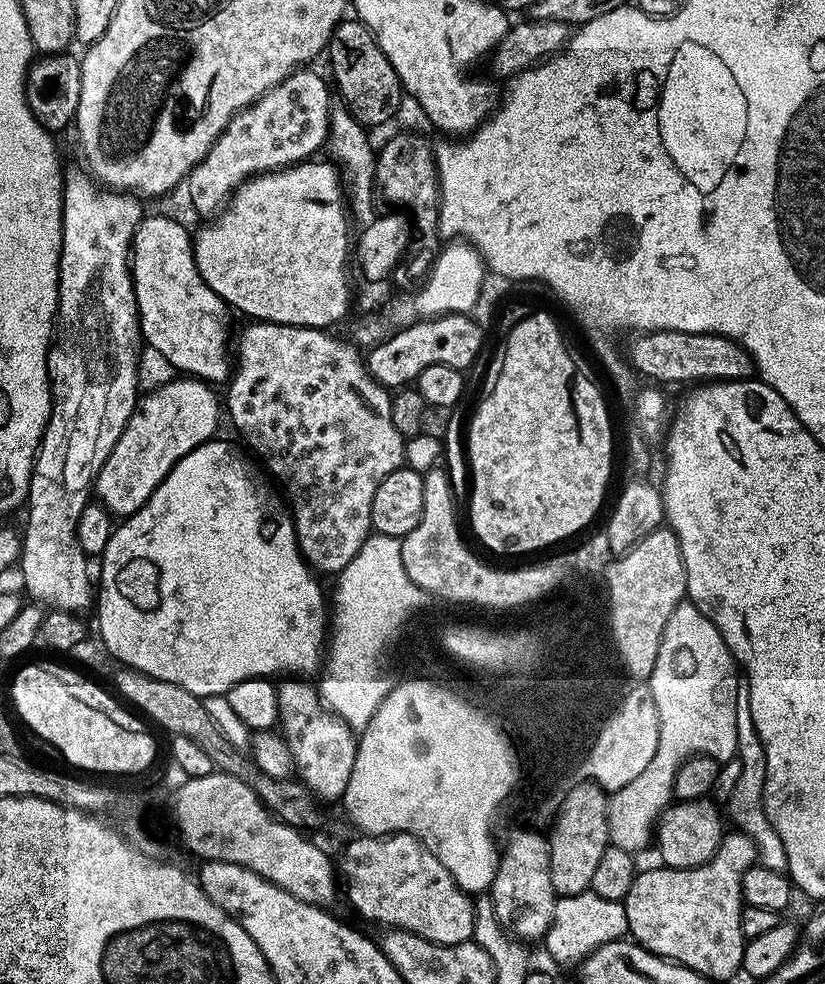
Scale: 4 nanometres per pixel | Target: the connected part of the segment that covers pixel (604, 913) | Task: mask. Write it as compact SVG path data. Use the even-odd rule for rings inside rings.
M589 890L580 895L561 896L557 899L554 918L542 938L542 944L545 944L554 961L576 966L598 946L623 939L628 933L628 919L623 903L602 898L597 892Z

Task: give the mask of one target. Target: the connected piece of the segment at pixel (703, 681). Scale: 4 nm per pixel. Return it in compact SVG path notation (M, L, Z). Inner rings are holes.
M685 602L680 604L674 614L670 614L670 622L666 622L666 630L662 630L662 646L658 646L658 662L654 662L654 670L652 676L647 681L650 690L653 691L654 703L657 706L658 712L658 746L654 752L653 760L646 766L645 772L640 776L638 783L634 783L619 793L618 798L624 805L620 808L620 820L618 816L618 824L624 827L624 832L636 844L644 844L648 840L648 831L652 828L652 819L663 810L668 804L668 799L674 796L674 781L680 767L684 761L692 756L709 756L721 762L727 762L737 759L736 747L738 746L738 714L736 713L736 695L738 694L738 686L742 682L738 675L738 665L732 652L726 646L726 642L722 638L722 634L718 630L718 626L714 626L714 622L710 622L710 618L706 618L706 614L699 612L692 603Z

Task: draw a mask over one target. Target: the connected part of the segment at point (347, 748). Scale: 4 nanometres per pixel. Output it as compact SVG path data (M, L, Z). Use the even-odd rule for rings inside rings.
M284 678L278 684L279 731L292 755L295 775L301 784L321 801L341 800L348 795L350 774L358 743L357 733L343 715L329 710L315 683L299 684L296 678Z

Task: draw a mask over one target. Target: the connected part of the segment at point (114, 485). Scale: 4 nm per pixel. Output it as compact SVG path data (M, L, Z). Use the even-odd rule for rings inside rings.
M176 378L161 388L156 388L148 397L141 399L136 405L136 411L128 420L128 426L124 429L122 438L110 450L110 458L102 466L102 470L96 475L94 496L97 501L103 503L109 513L116 518L132 516L154 494L154 490L170 474L172 467L181 460L190 450L202 446L207 440L217 435L216 427L222 420L222 400L215 396L213 385L195 378Z

